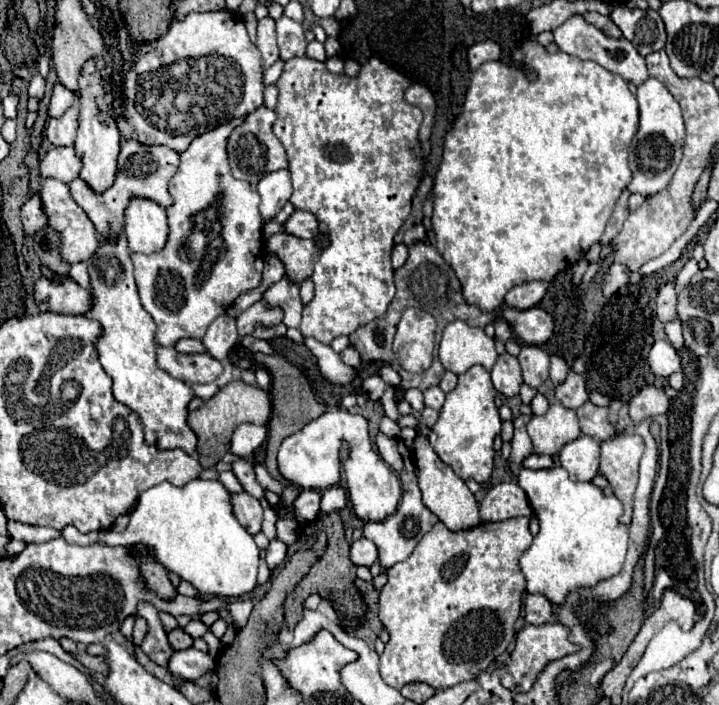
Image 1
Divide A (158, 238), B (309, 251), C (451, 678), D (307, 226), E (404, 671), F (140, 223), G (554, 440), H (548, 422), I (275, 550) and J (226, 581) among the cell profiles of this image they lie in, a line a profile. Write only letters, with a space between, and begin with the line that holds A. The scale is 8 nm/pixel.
A F
B
C E
D
G H
I
J

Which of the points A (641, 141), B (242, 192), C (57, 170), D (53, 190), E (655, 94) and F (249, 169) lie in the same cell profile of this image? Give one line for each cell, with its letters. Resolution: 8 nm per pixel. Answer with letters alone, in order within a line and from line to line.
A E
B
C
D
F

